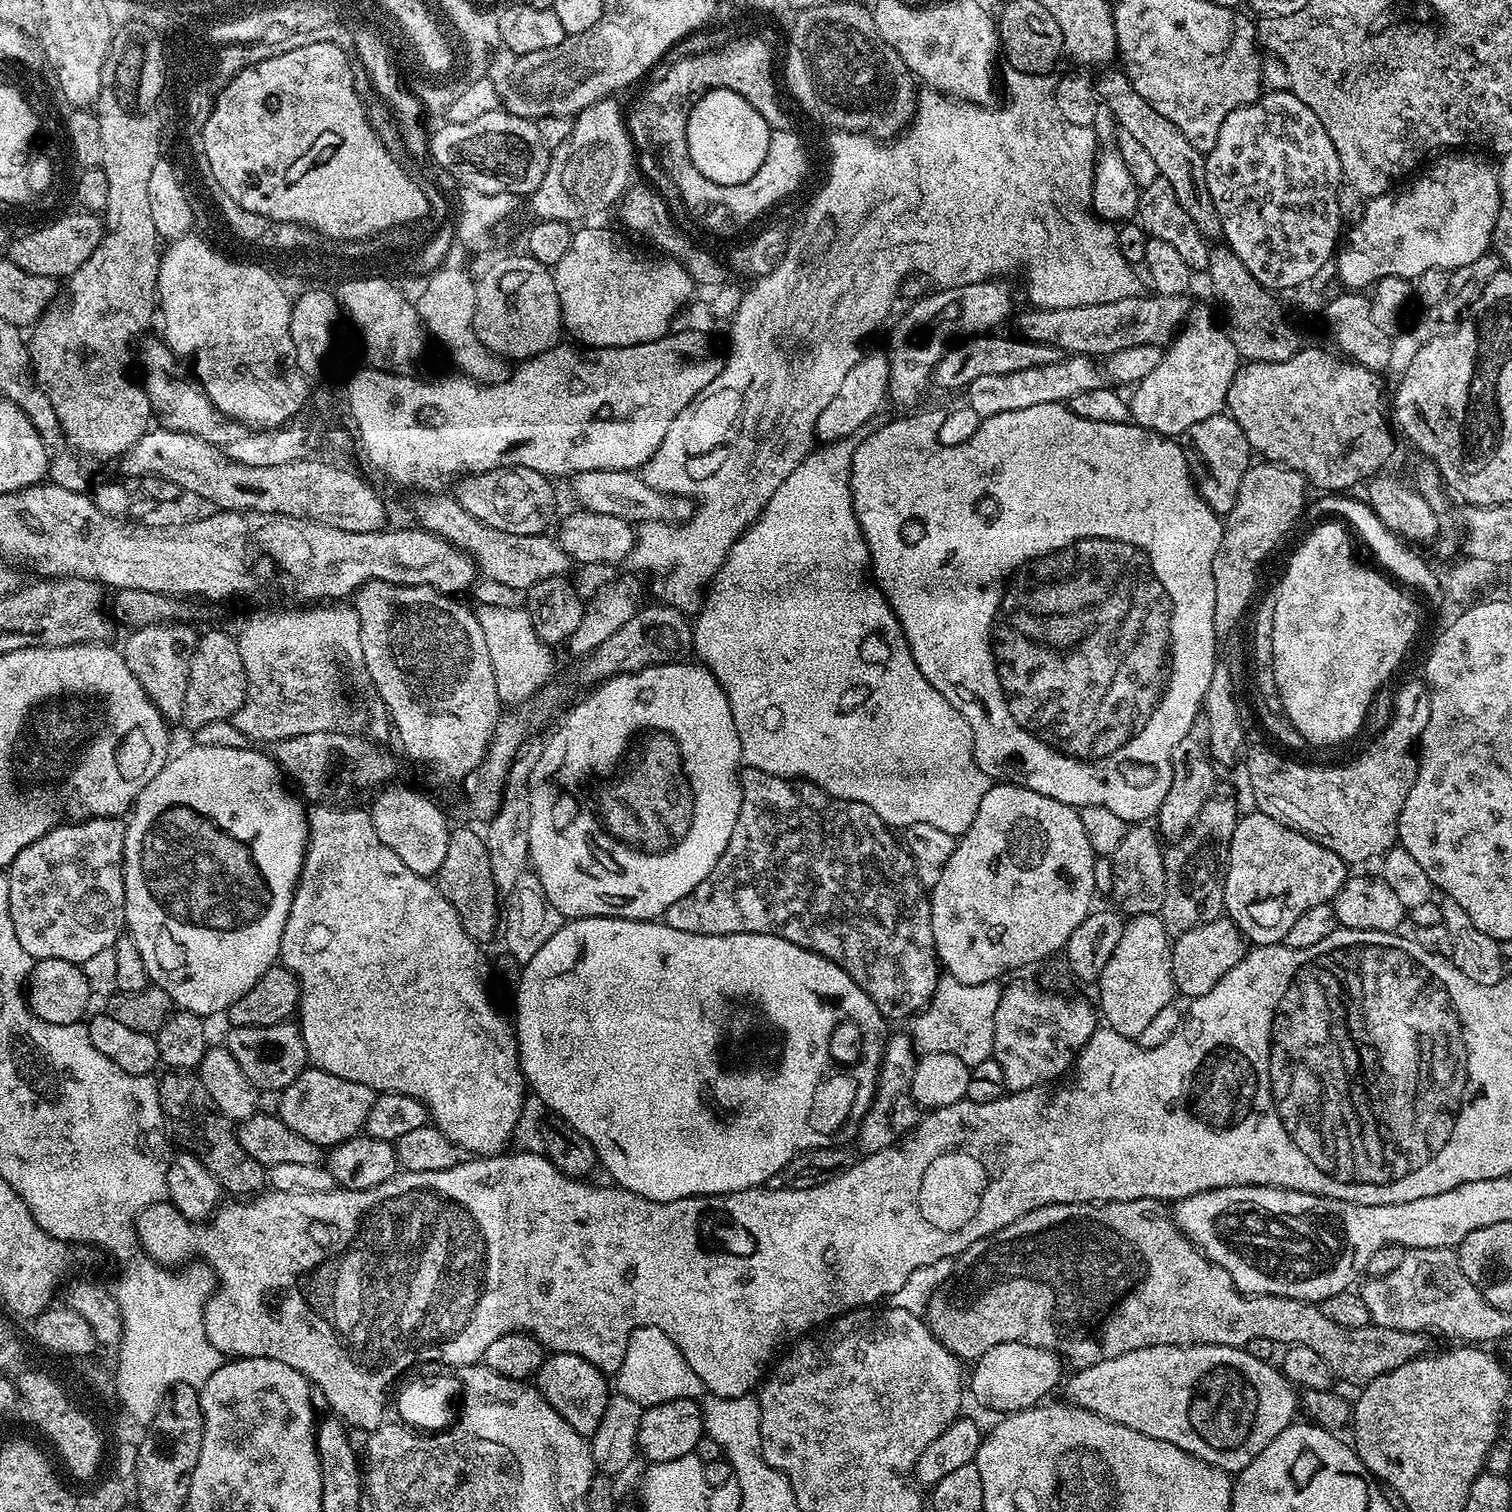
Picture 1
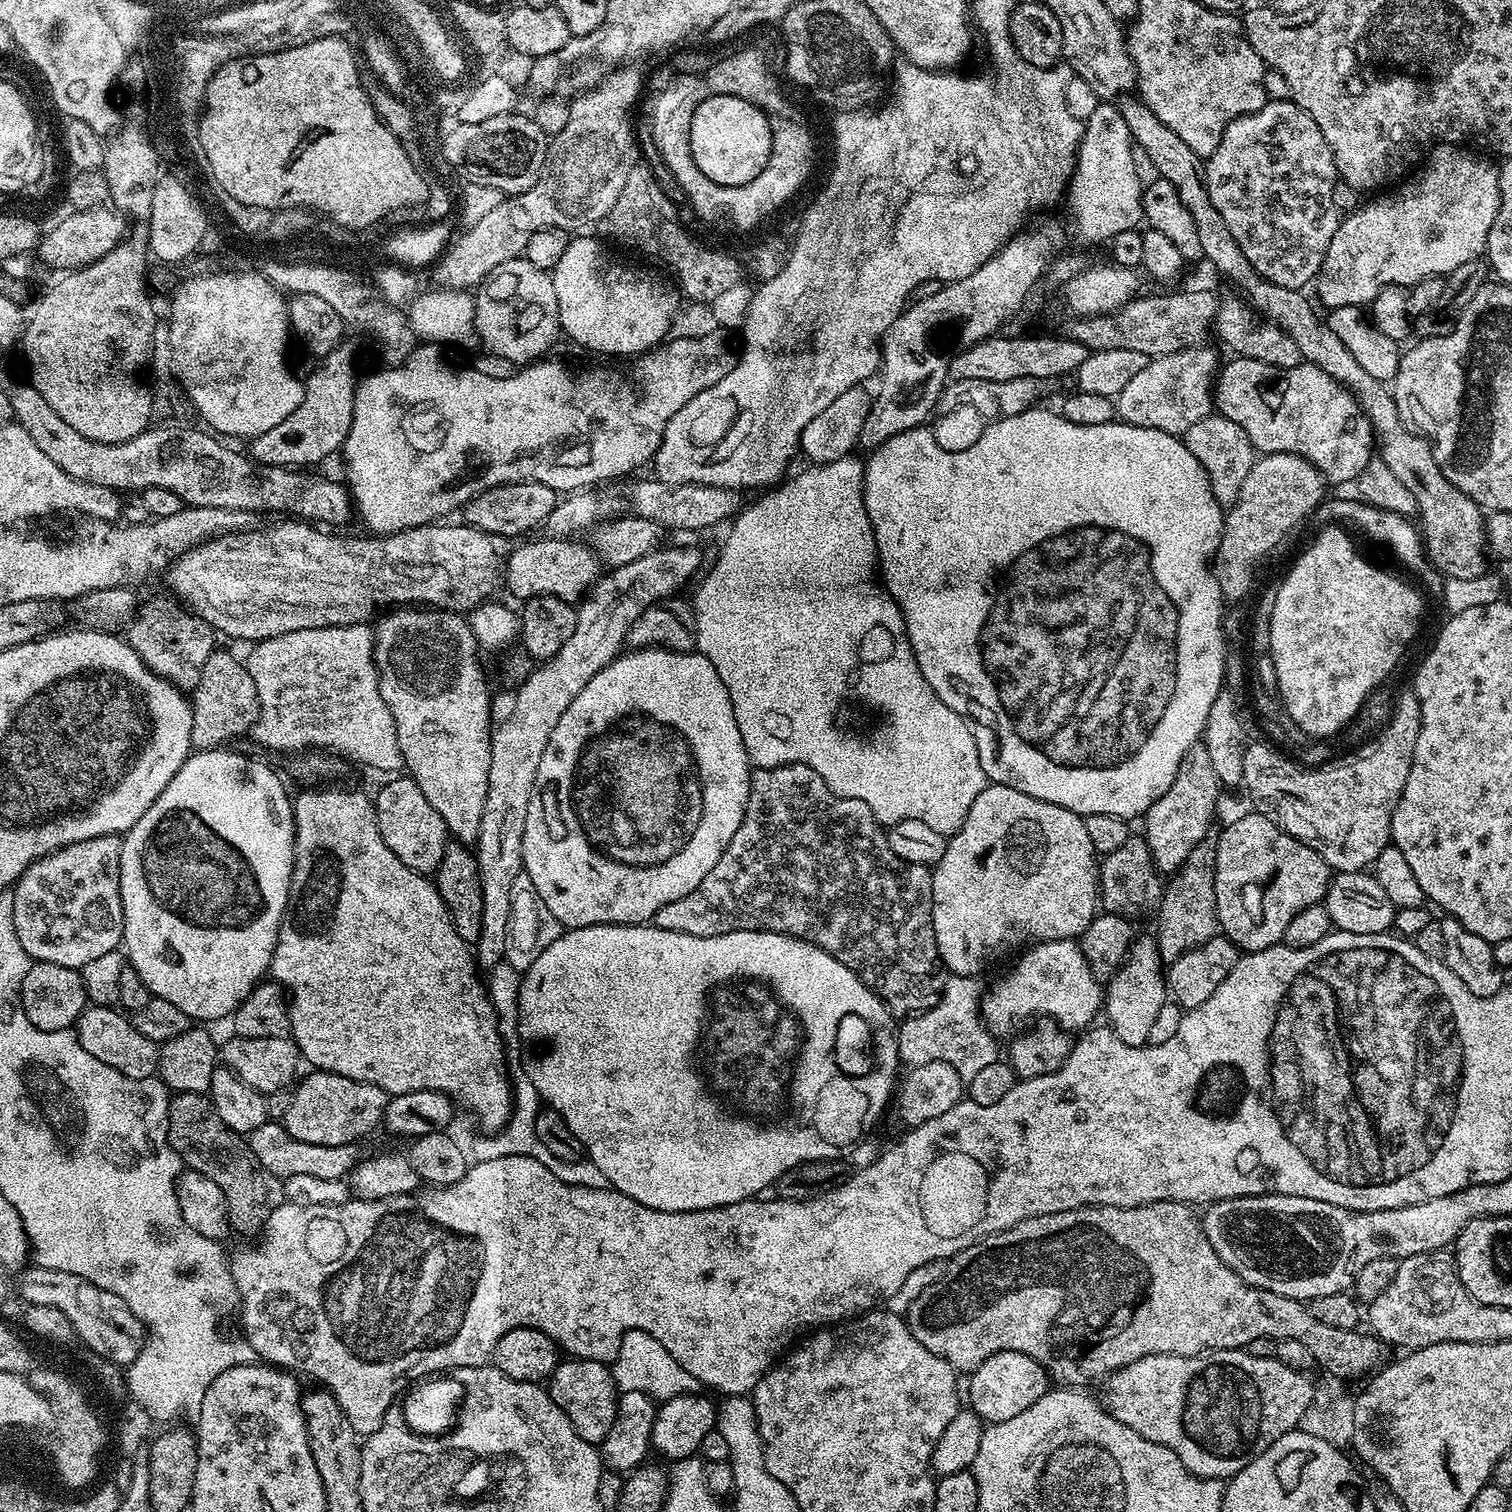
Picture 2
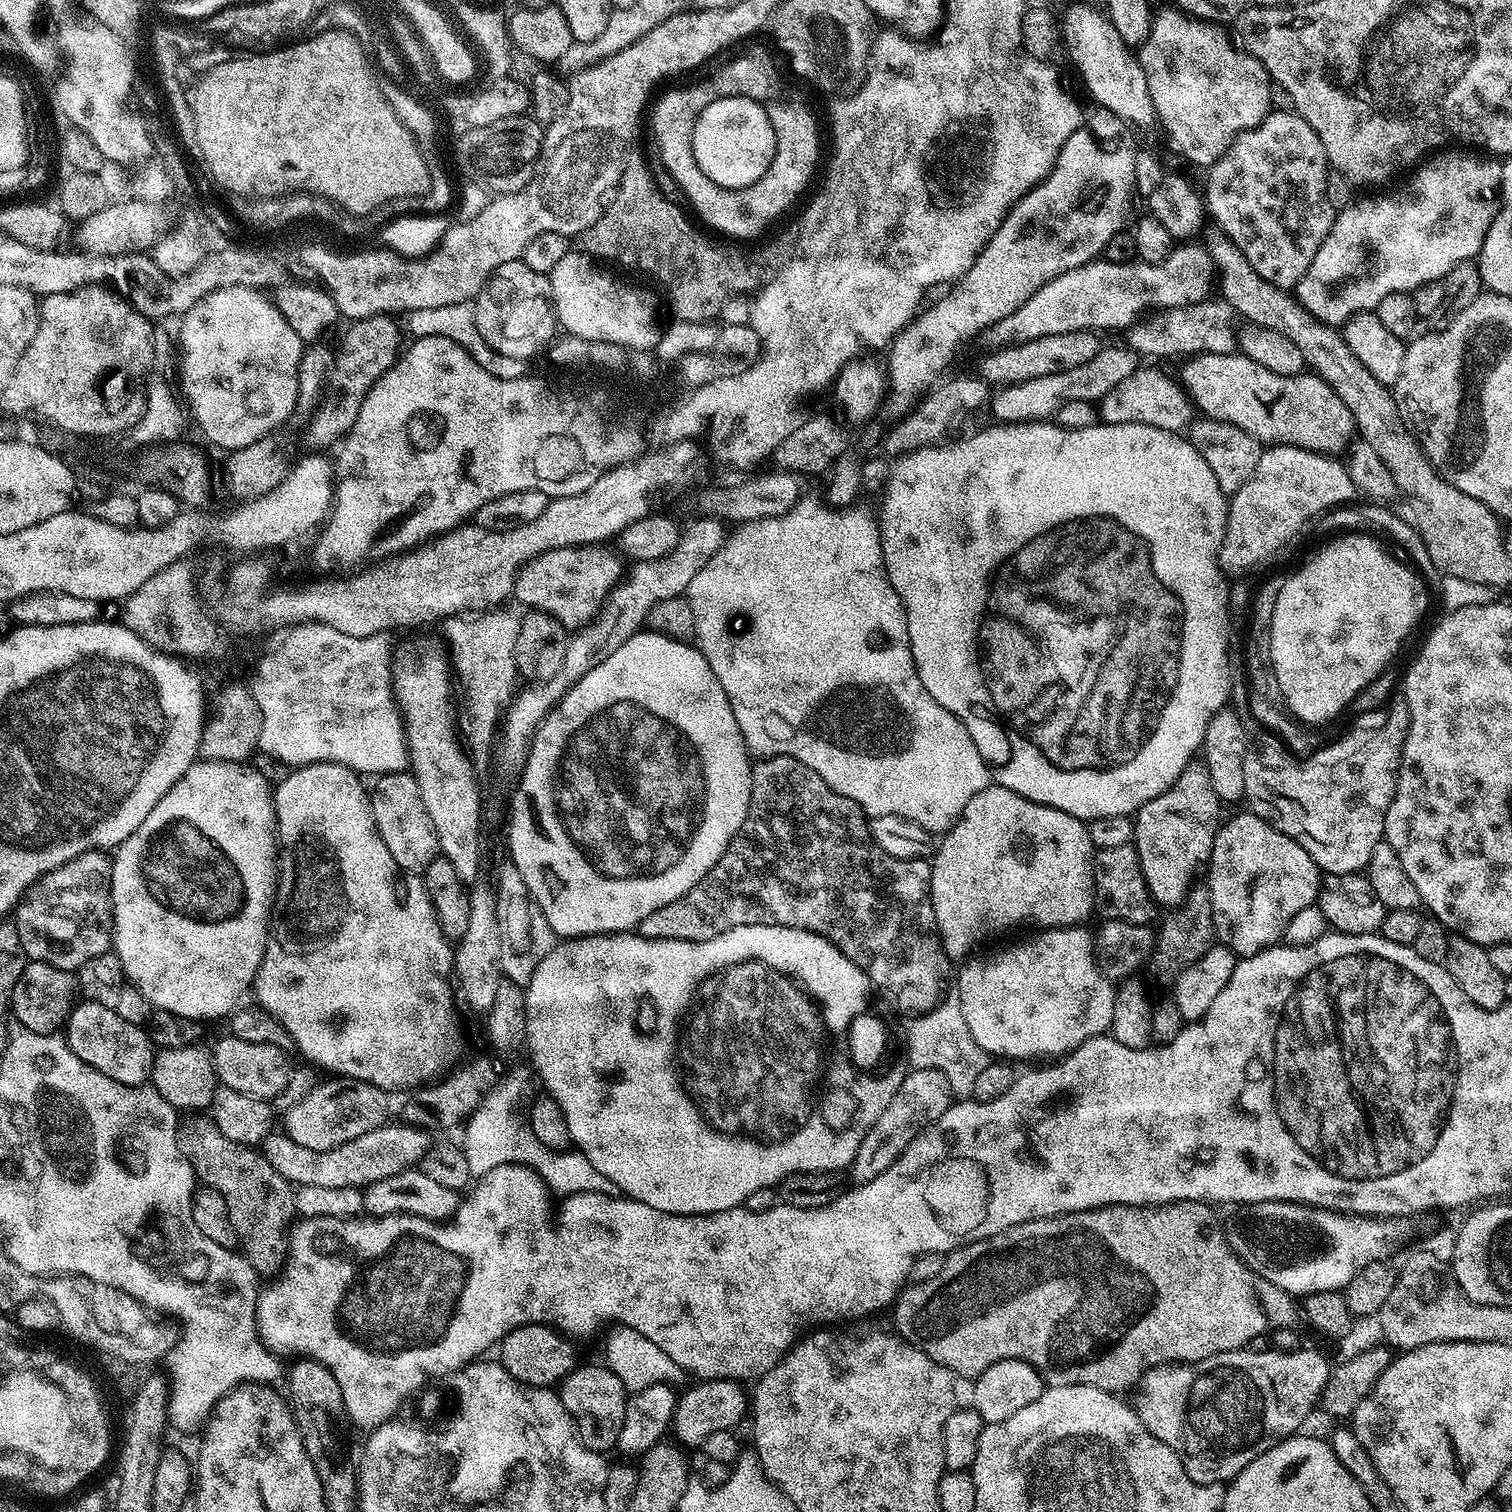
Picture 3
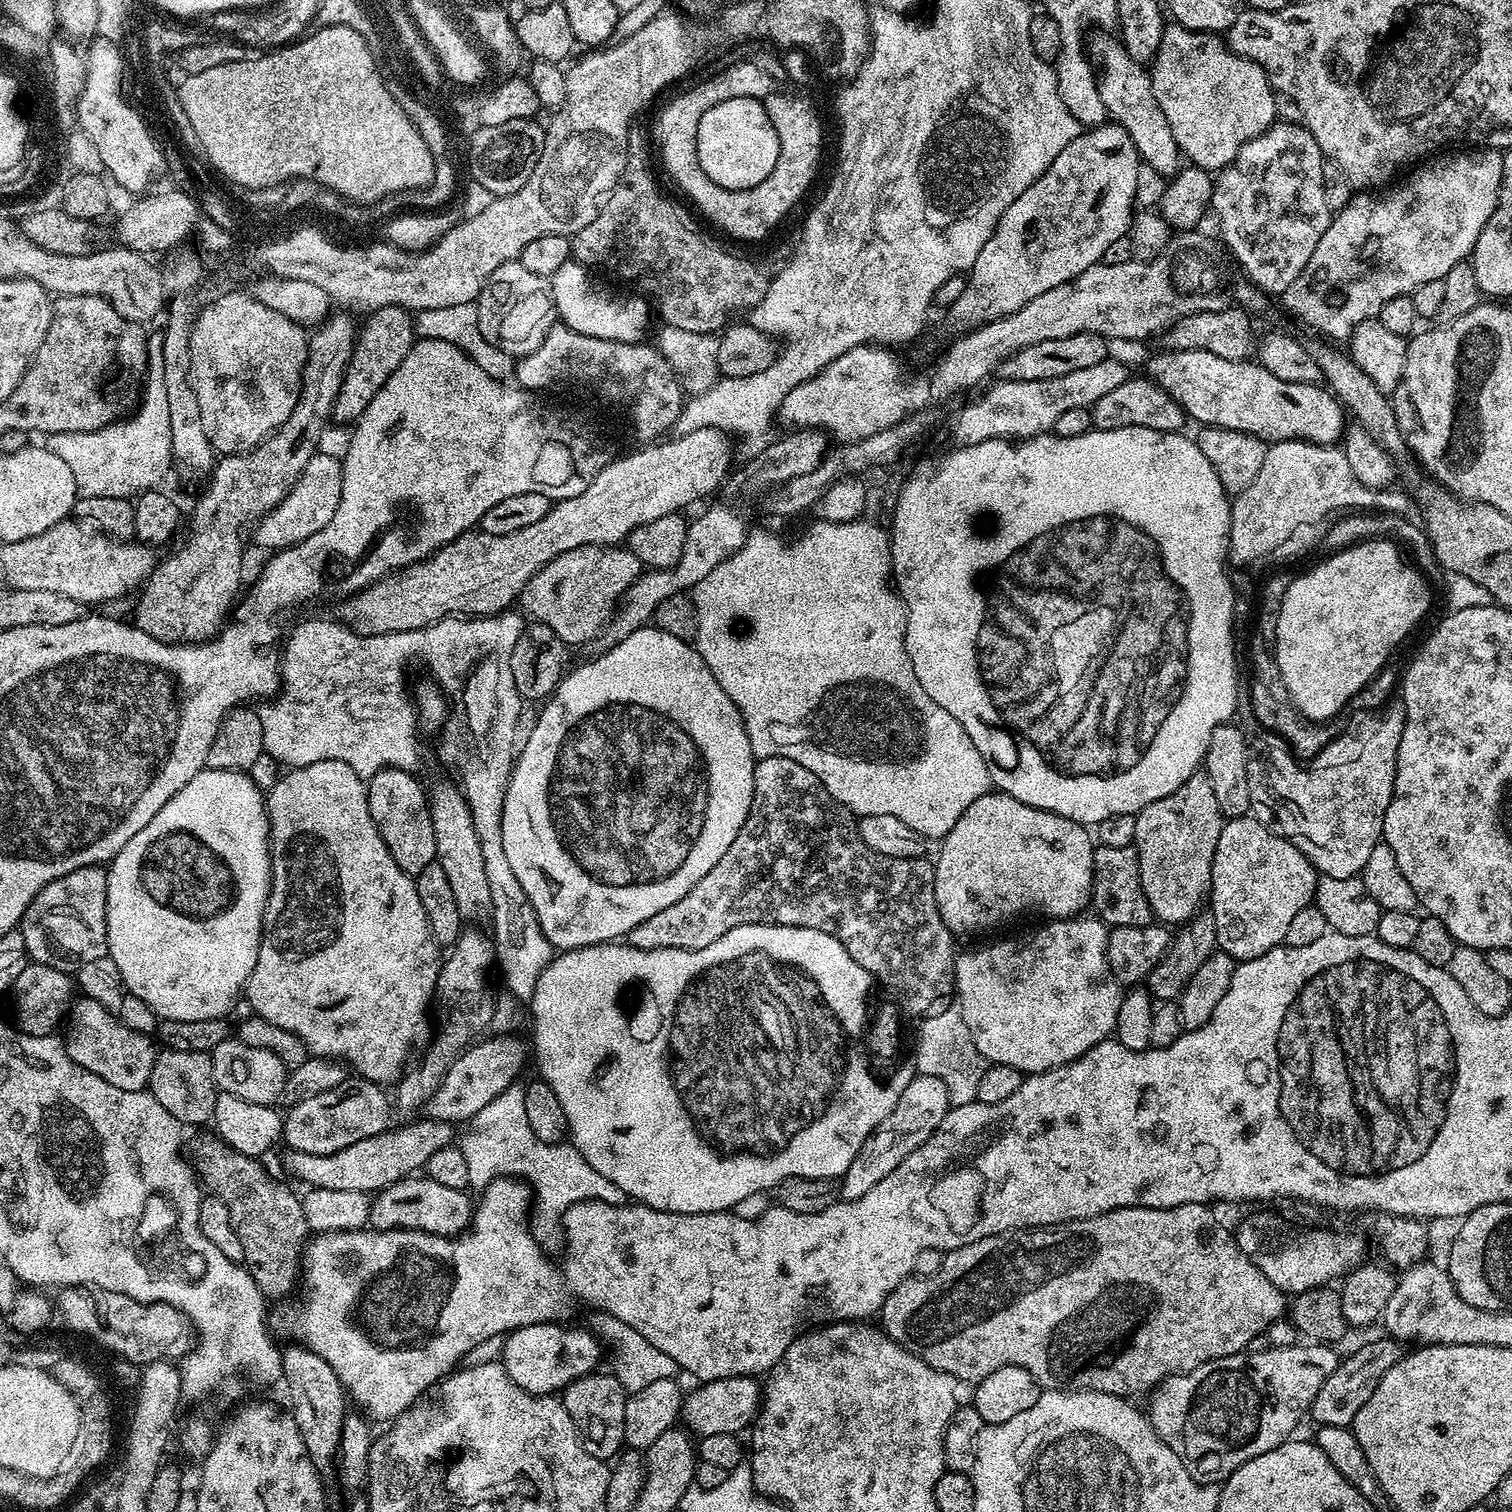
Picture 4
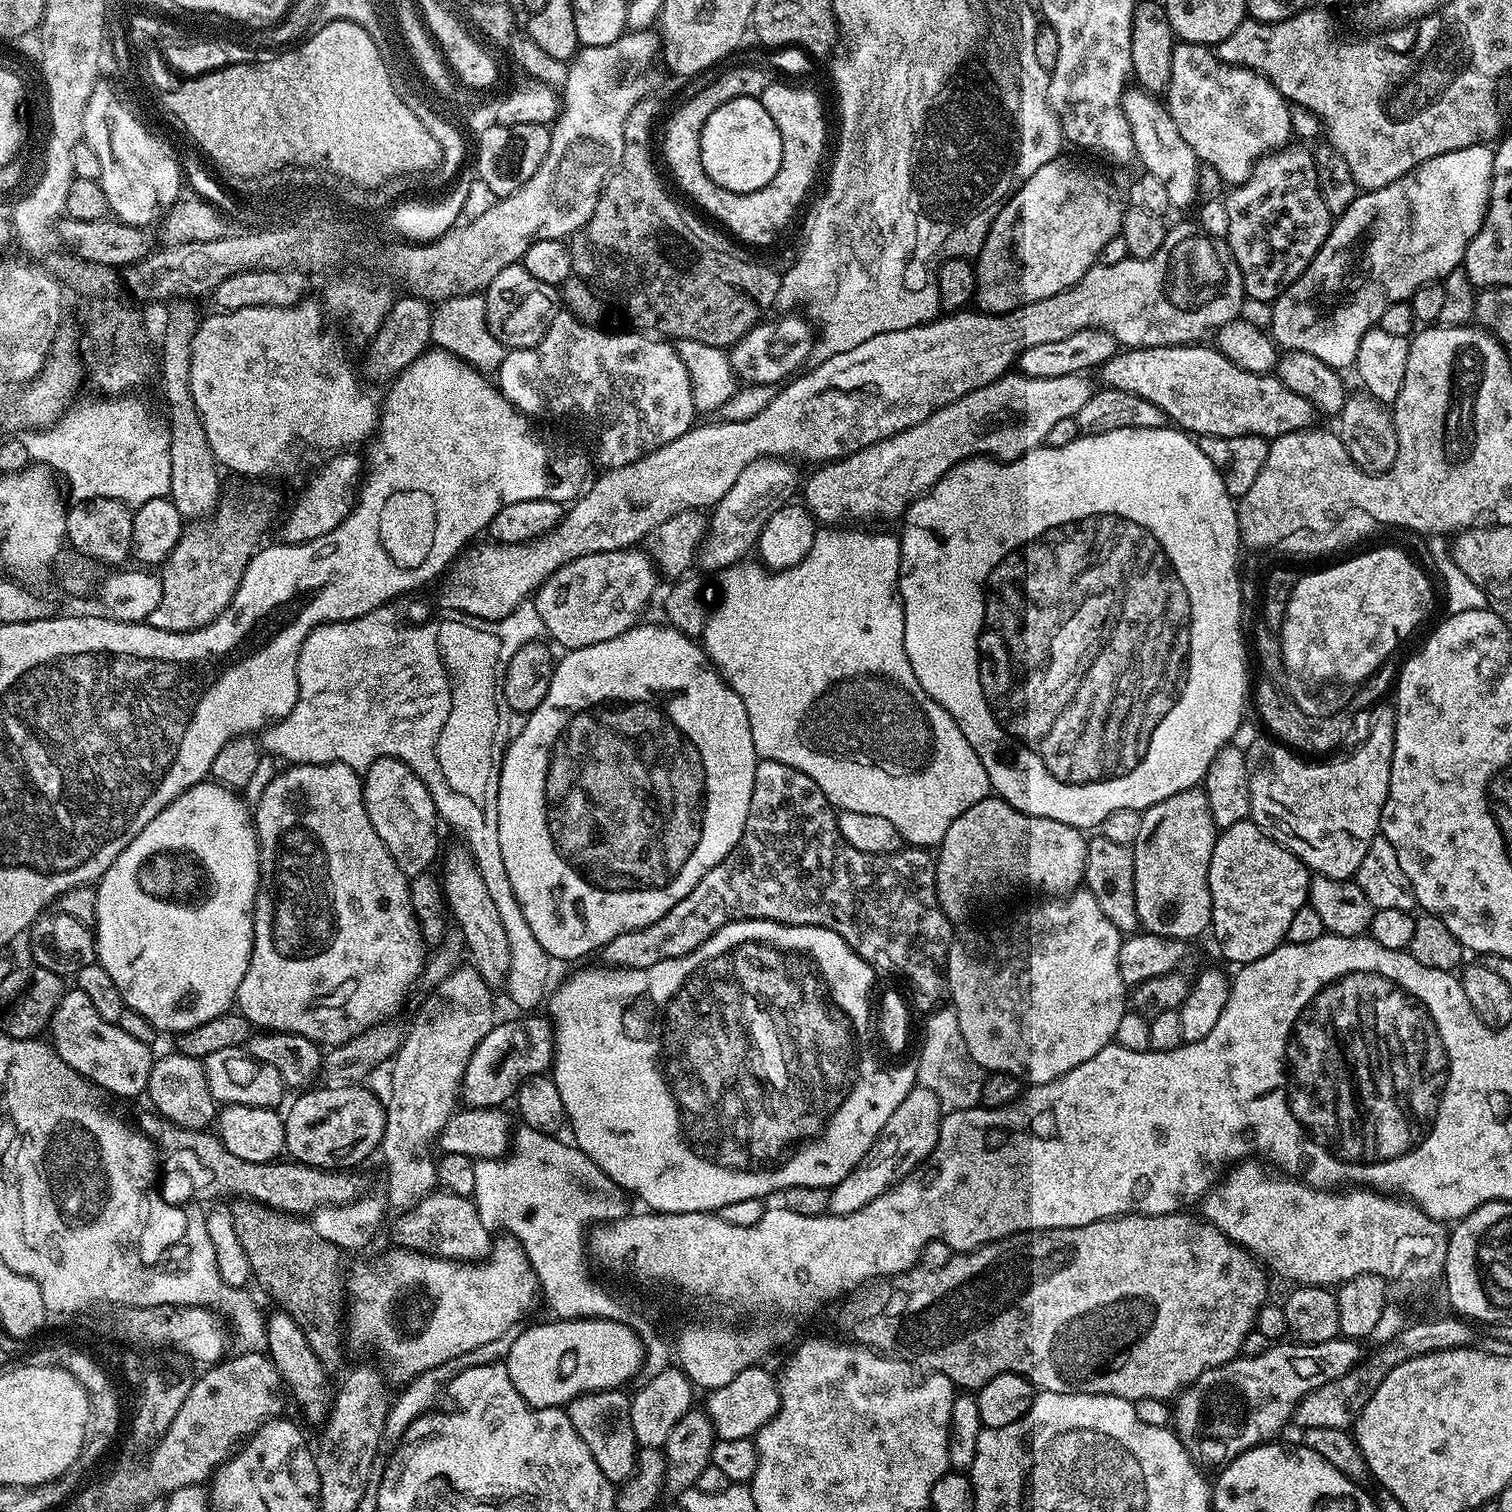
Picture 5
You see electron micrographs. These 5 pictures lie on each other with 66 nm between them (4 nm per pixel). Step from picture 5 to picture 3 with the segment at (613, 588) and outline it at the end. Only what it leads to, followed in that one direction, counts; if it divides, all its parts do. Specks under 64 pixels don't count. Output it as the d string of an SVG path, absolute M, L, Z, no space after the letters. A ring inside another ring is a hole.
M579 544L576 548L543 552L529 560L516 575L514 600L525 604L525 609L558 618L564 628L579 630L596 616L609 592L625 575L626 568L621 557L613 549L612 552L608 546L600 544Z

